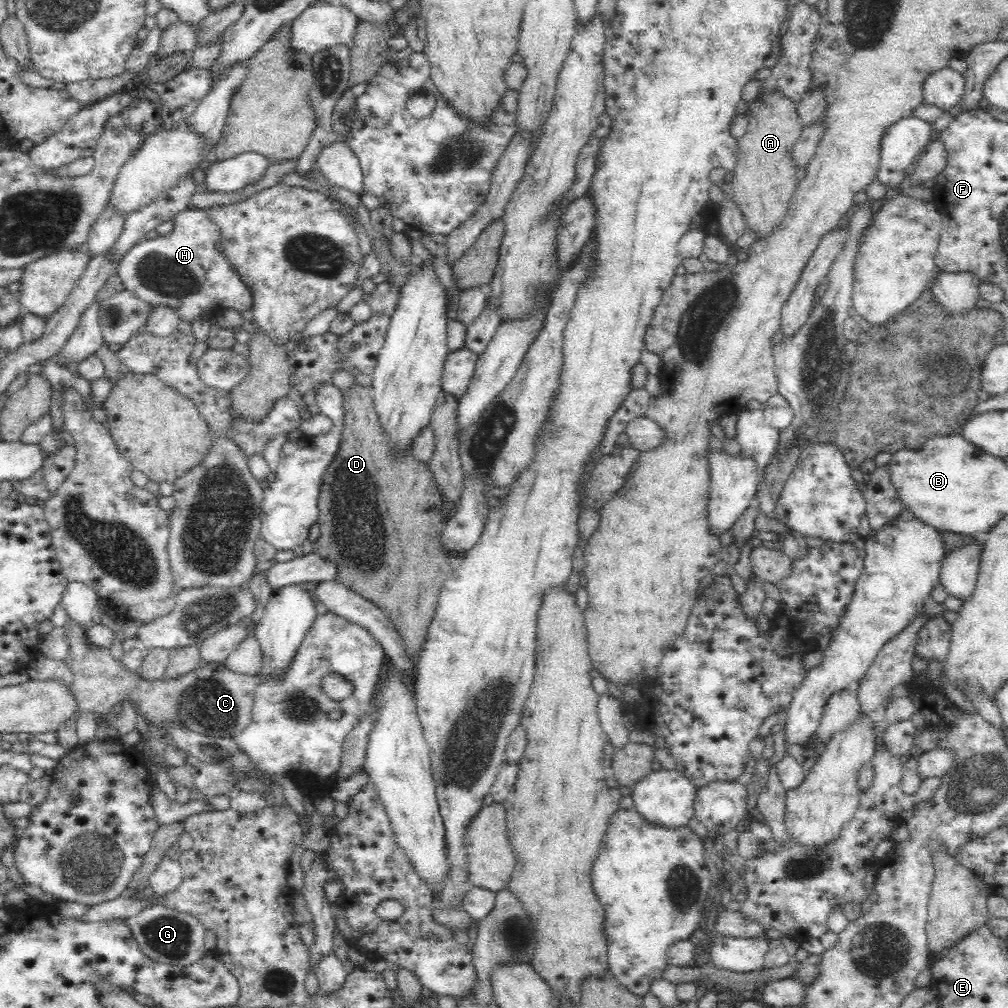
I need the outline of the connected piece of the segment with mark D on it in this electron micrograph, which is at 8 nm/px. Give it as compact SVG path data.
M355 380L352 386L342 390L343 440L323 476L318 501L321 535L311 548L315 554L336 559L340 563L337 580L373 602L393 623L409 664L408 670L399 671L400 681L416 696L420 653L443 584L451 577L455 564L440 545L445 524L440 519L438 506L443 493L429 465L414 461L411 451L401 460L388 460L372 394L371 386Z

